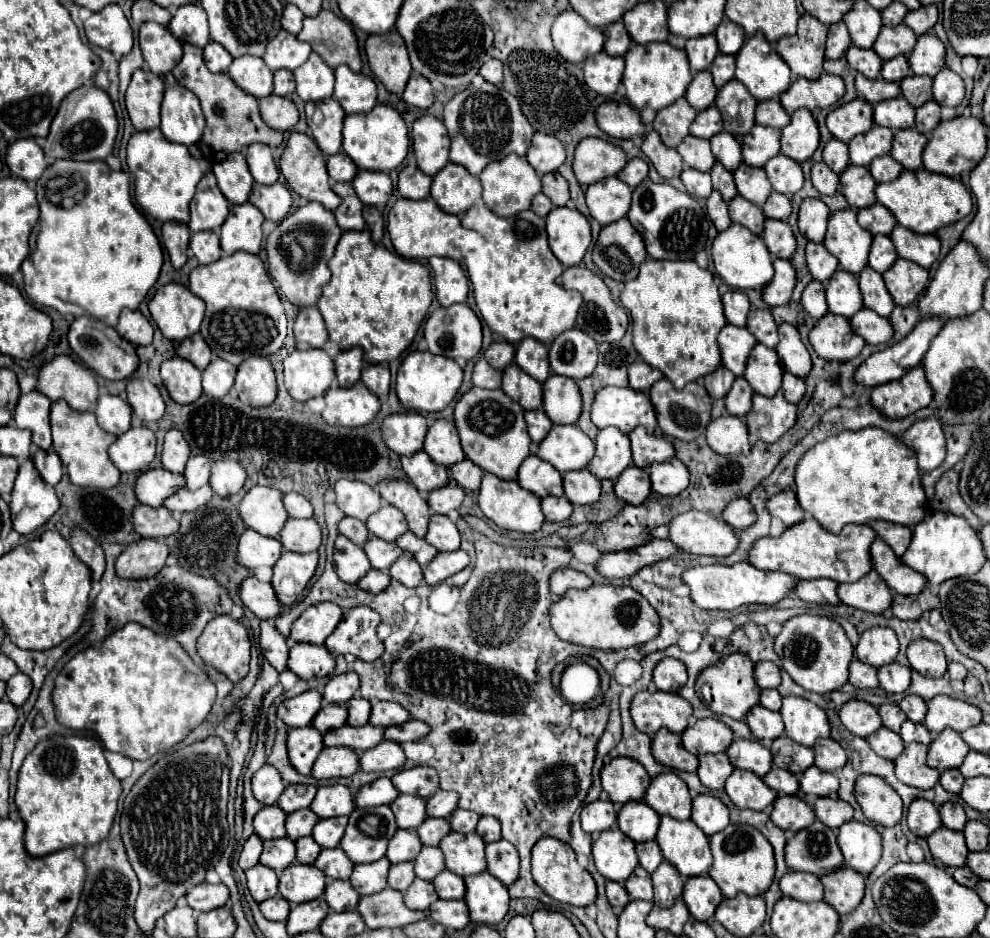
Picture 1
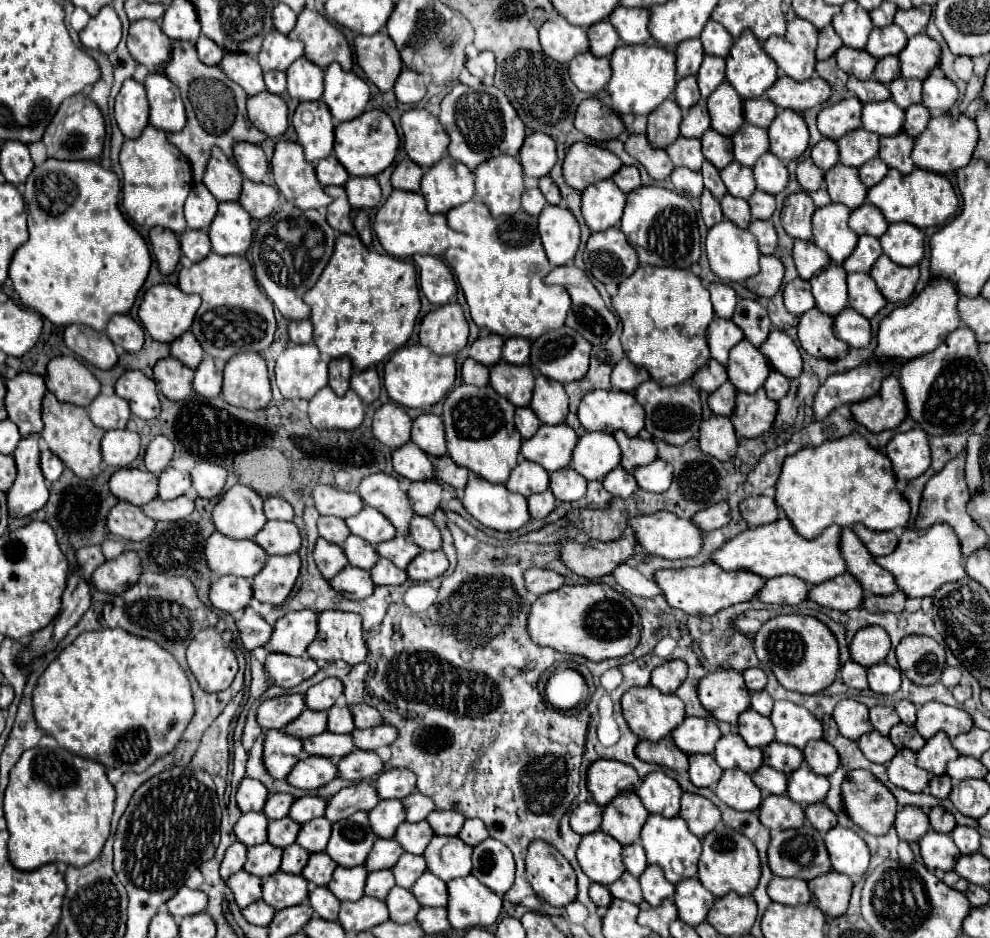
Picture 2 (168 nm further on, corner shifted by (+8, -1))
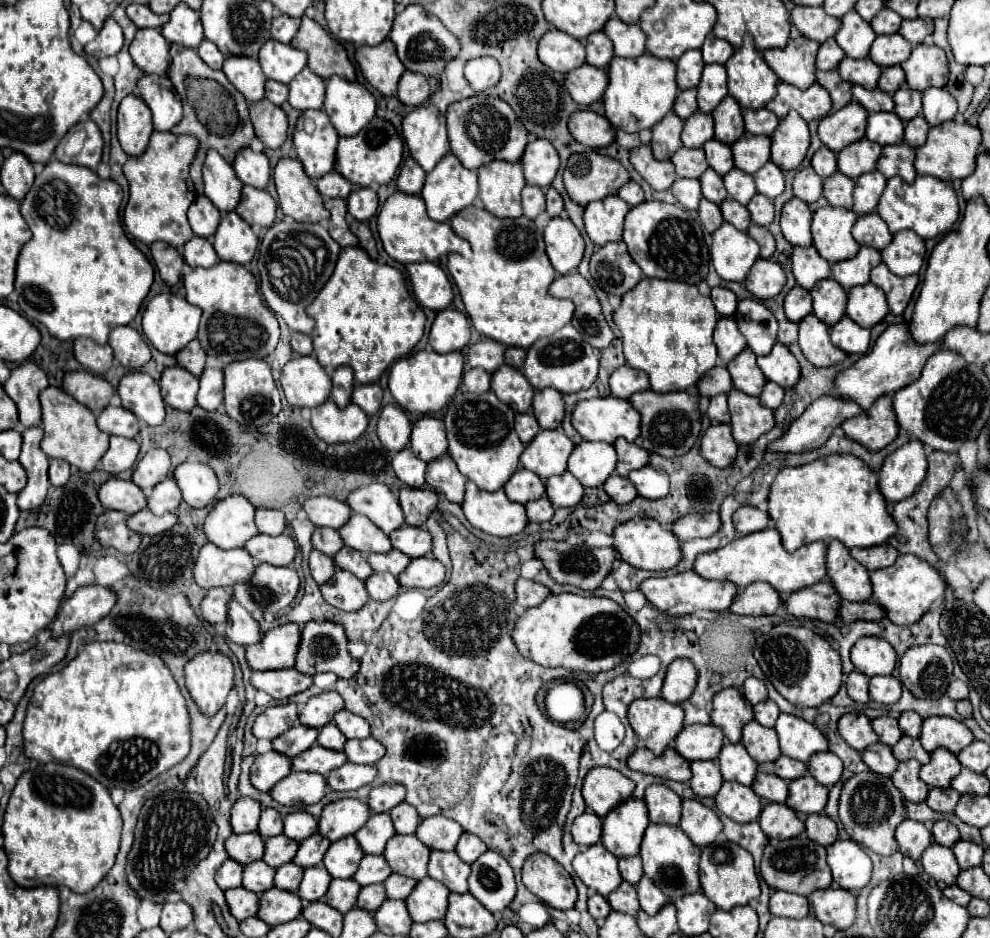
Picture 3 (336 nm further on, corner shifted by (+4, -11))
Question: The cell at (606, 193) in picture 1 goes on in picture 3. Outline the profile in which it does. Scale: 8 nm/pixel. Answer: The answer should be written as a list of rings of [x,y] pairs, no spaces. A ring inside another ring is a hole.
[[[608,196],[588,204],[584,224],[590,240],[598,246],[622,240],[622,226],[628,210],[628,204],[618,196]]]

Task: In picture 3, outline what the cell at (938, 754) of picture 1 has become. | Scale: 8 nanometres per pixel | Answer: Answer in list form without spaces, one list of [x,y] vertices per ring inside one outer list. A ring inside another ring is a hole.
[[[938,748],[936,752],[932,752],[932,758],[926,766],[922,766],[920,770],[920,778],[932,788],[932,786],[940,786],[940,788],[948,788],[950,780],[954,776],[958,776],[960,772],[960,762],[958,758],[948,752],[946,748]]]

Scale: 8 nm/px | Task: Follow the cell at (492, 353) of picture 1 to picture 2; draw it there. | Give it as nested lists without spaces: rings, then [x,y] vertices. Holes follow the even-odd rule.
[[[484,334],[470,346],[470,356],[476,362],[480,362],[480,364],[490,368],[496,362],[500,362],[500,358],[502,358],[502,344],[504,344],[502,336],[498,336],[498,334]]]

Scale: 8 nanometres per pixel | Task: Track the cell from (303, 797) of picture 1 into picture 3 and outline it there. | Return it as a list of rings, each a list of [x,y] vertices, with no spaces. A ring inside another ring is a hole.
[[[264,808],[260,822],[258,822],[258,834],[266,840],[270,836],[282,834],[282,816],[274,808]]]

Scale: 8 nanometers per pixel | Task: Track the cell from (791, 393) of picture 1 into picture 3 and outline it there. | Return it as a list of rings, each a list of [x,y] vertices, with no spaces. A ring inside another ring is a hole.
[[[772,382],[764,384],[764,390],[760,394],[760,404],[764,404],[770,410],[776,410],[782,404],[782,398],[784,398],[784,388],[780,388],[778,384],[772,384]]]

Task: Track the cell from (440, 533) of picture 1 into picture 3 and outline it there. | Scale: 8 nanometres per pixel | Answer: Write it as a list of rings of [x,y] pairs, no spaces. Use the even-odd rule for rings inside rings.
[[[402,524],[400,528],[392,530],[388,534],[388,538],[396,550],[408,554],[410,558],[426,556],[432,550],[432,536],[424,528],[414,528],[414,526]]]

